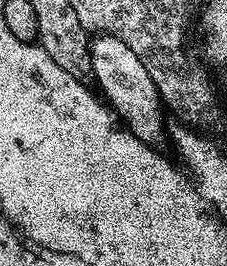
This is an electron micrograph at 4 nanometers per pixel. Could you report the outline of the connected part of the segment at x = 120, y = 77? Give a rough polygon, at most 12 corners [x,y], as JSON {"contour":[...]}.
{"contour":[[113,35],[90,43],[91,76],[119,122],[149,145],[166,104],[138,53]]}

